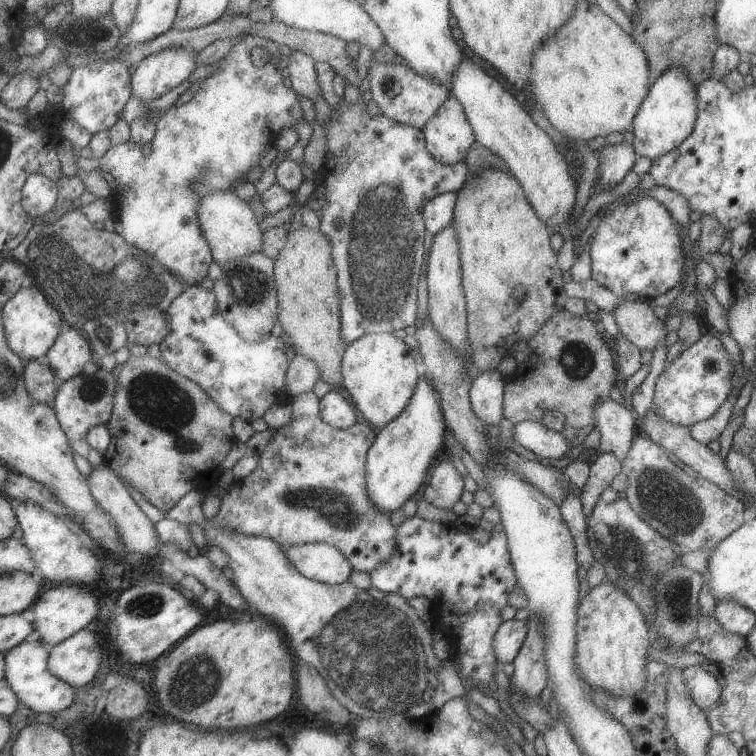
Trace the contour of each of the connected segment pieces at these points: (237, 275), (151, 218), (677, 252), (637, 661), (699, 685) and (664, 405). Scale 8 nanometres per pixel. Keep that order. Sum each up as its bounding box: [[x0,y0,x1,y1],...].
[[213,252,277,340],[99,36,303,286],[589,190,683,302],[575,580,653,696],[683,666,721,710],[651,334,735,428]]

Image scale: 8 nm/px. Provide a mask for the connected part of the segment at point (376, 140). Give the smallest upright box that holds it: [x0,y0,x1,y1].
[319,96,469,344]

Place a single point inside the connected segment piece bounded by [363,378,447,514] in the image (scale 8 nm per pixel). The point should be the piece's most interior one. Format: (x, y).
(396, 463)

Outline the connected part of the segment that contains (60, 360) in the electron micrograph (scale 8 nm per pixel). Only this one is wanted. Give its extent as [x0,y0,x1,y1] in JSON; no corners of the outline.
[43,328,93,382]

